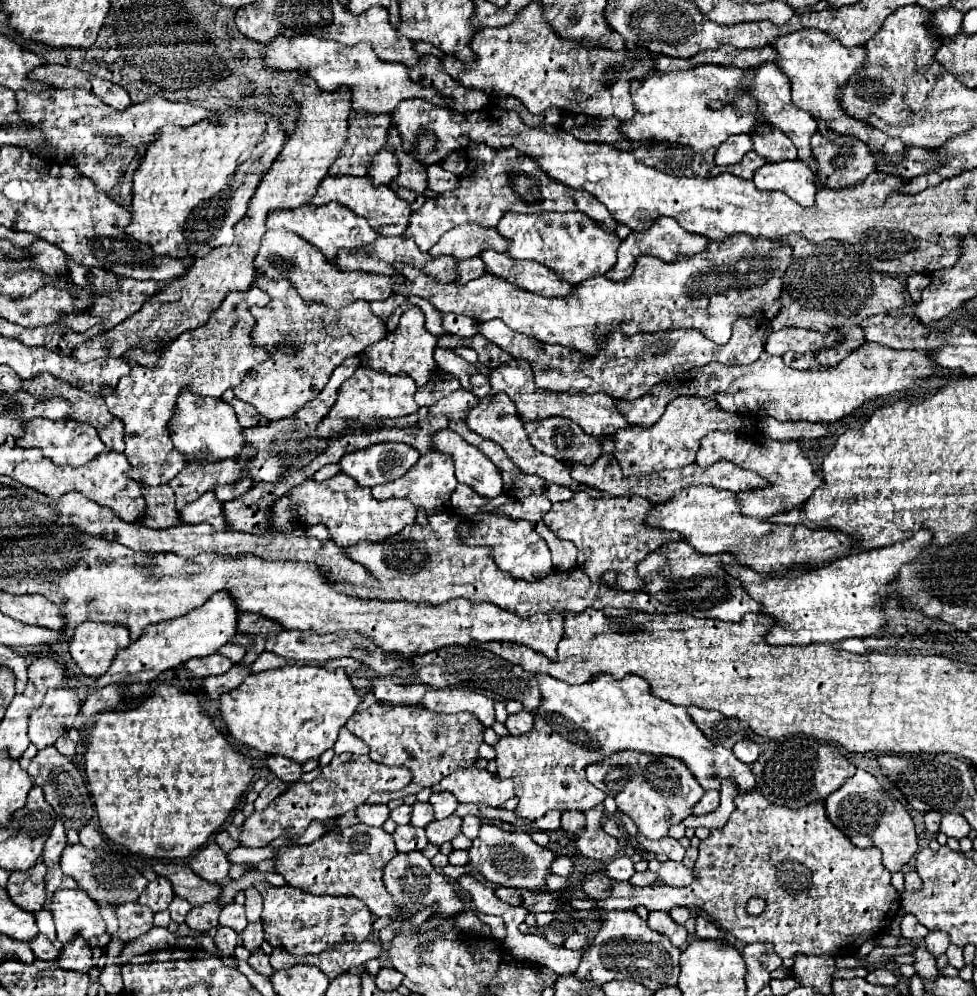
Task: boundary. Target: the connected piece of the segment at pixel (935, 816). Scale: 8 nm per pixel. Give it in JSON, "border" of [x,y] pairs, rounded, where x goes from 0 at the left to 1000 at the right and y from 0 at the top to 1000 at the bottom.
{"border":[[[950,814],[948,818],[946,818],[946,828],[948,828],[948,832],[952,834],[952,836],[960,836],[960,830],[962,830],[962,822],[964,822],[964,816],[958,816],[958,814]]]}

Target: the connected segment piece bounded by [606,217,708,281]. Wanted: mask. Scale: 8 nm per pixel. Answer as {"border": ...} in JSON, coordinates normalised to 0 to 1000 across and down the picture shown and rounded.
{"border":[[[673,218],[665,230],[661,232],[647,232],[633,248],[633,264],[628,266],[626,272],[620,274],[620,278],[624,280],[631,280],[631,282],[637,282],[641,280],[647,270],[649,270],[649,262],[653,256],[667,256],[667,258],[673,258],[673,260],[680,260],[680,262],[690,262],[694,256],[712,256],[714,252],[721,252],[725,240],[719,238],[719,236],[706,236],[702,230],[698,230],[690,220],[686,218]]]}

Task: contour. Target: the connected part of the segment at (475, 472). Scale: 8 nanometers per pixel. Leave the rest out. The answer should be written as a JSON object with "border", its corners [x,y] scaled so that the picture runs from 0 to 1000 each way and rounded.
{"border":[[[452,431],[448,437],[444,437],[444,449],[446,453],[465,459],[468,483],[481,487],[485,493],[489,493],[489,497],[499,501],[506,501],[514,495],[516,483],[510,469],[471,437],[465,437],[461,431]]]}

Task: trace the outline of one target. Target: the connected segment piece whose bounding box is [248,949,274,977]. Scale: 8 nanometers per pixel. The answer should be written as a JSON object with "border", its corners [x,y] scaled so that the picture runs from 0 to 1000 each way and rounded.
{"border":[[[268,953],[260,955],[260,957],[256,959],[254,967],[260,971],[260,975],[264,975],[264,977],[268,977],[268,979],[272,979],[272,981],[278,981],[278,977],[280,977],[280,973],[278,973],[276,967],[274,967],[274,959],[270,959]]]}

